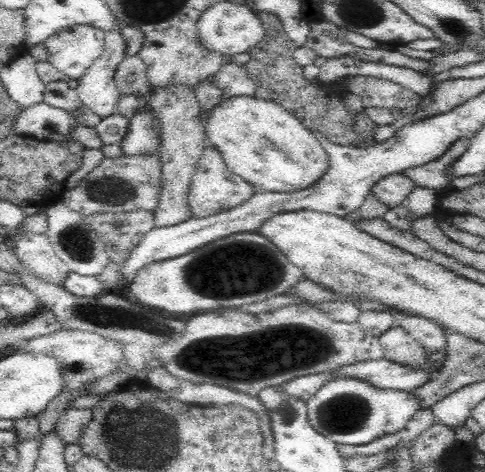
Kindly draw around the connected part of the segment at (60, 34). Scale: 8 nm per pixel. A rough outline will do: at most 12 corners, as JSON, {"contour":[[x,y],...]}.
{"contour":[[78,24],[45,42],[50,65],[78,80],[102,54],[105,32]]}

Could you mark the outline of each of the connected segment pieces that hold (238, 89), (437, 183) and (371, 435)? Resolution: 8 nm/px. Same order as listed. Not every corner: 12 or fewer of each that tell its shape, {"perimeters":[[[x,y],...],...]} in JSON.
{"perimeters":[[[226,59],[211,81],[223,98],[255,96],[246,69]],[[468,138],[456,140],[438,160],[406,168],[415,186],[444,192],[454,179],[450,166],[466,153]],[[332,378],[305,402],[316,432],[373,450],[420,410],[406,390]]]}

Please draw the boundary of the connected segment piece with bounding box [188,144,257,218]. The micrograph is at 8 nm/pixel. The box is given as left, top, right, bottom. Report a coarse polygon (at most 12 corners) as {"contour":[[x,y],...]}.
{"contour":[[216,147],[194,170],[192,218],[206,218],[249,200],[257,189],[224,165]]}

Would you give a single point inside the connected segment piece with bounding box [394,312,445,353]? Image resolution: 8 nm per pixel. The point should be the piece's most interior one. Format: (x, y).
(432, 336)

